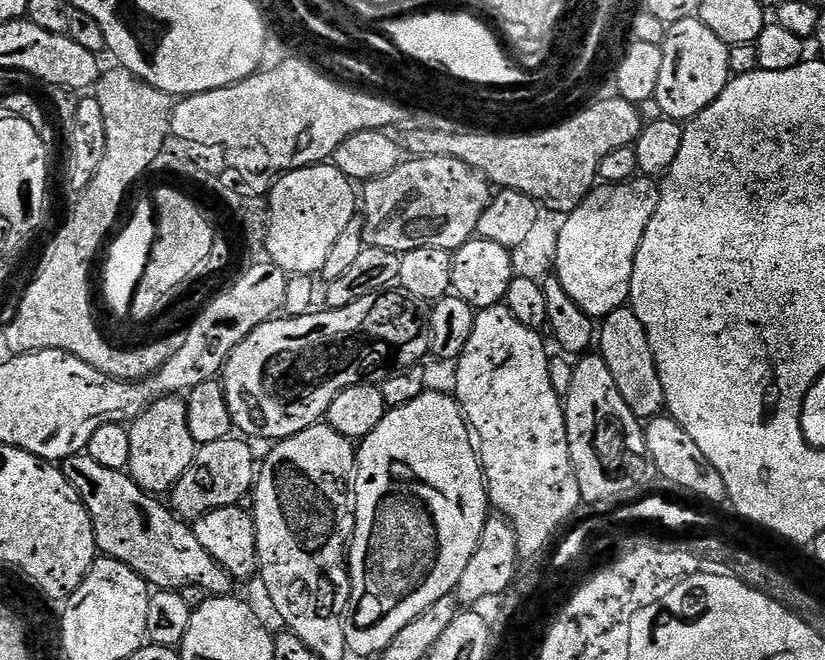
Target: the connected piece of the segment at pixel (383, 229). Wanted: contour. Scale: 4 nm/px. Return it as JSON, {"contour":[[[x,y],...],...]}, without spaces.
{"contour":[[[449,156],[405,159],[390,174],[367,181],[363,188],[362,219],[367,243],[397,254],[423,248],[455,252],[477,235],[476,227],[494,195],[480,173]]]}

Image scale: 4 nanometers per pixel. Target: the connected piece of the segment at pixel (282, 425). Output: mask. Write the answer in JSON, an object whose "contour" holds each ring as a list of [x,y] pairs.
{"contour":[[[403,290],[372,292],[369,296],[363,296],[354,302],[350,302],[350,306],[328,308],[323,311],[324,312],[313,310],[306,316],[284,316],[283,318],[267,320],[262,326],[258,326],[253,330],[253,332],[228,355],[228,360],[224,363],[224,371],[222,373],[224,393],[226,394],[228,405],[230,406],[232,423],[239,431],[241,428],[241,430],[245,432],[241,432],[245,437],[253,438],[252,436],[257,436],[260,440],[268,440],[267,442],[279,442],[290,438],[310,426],[321,423],[328,415],[330,402],[334,402],[334,398],[338,398],[338,394],[342,394],[342,390],[346,390],[355,384],[379,381],[389,374],[402,372],[405,368],[417,367],[417,365],[421,363],[420,359],[422,359],[424,355],[427,357],[429,353],[431,353],[432,335],[428,329],[429,313],[426,311],[425,305],[421,303],[421,301],[415,300],[413,296],[408,295],[408,293]]]}

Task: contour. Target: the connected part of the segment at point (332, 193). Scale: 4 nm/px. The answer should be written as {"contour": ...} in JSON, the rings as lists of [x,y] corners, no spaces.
{"contour":[[[331,162],[311,164],[308,168],[296,168],[292,172],[285,172],[267,193],[268,214],[266,221],[268,228],[268,259],[284,272],[292,276],[315,277],[323,273],[326,258],[330,250],[334,250],[334,242],[350,226],[350,222],[358,216],[358,192],[354,189],[353,181],[343,176]]]}

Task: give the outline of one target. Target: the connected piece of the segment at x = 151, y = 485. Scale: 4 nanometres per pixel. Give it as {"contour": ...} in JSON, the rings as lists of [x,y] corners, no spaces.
{"contour":[[[164,396],[131,421],[128,428],[130,438],[130,462],[126,469],[132,481],[143,492],[153,494],[171,493],[186,470],[197,463],[198,445],[190,434],[188,402],[180,396]]]}

